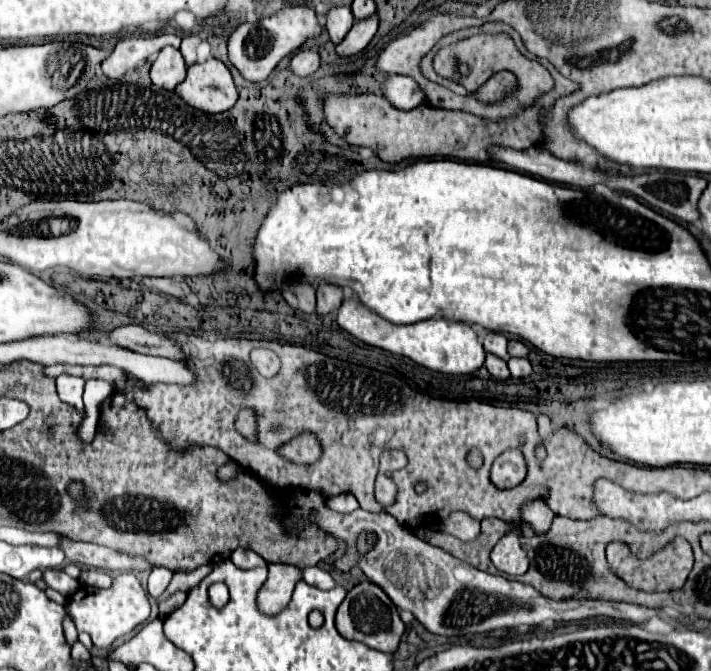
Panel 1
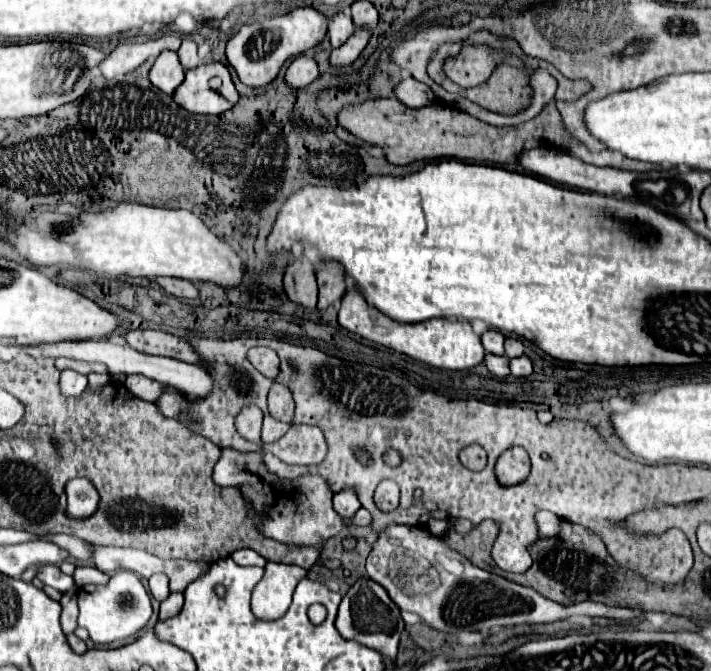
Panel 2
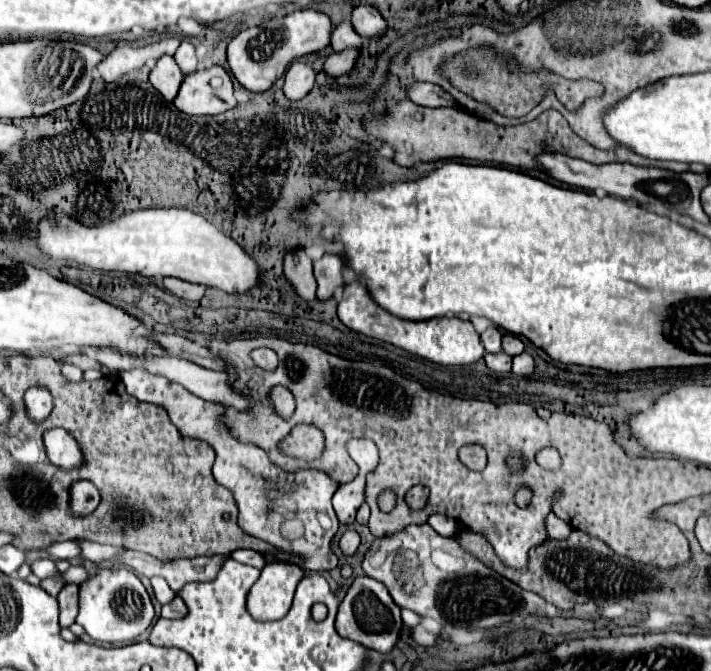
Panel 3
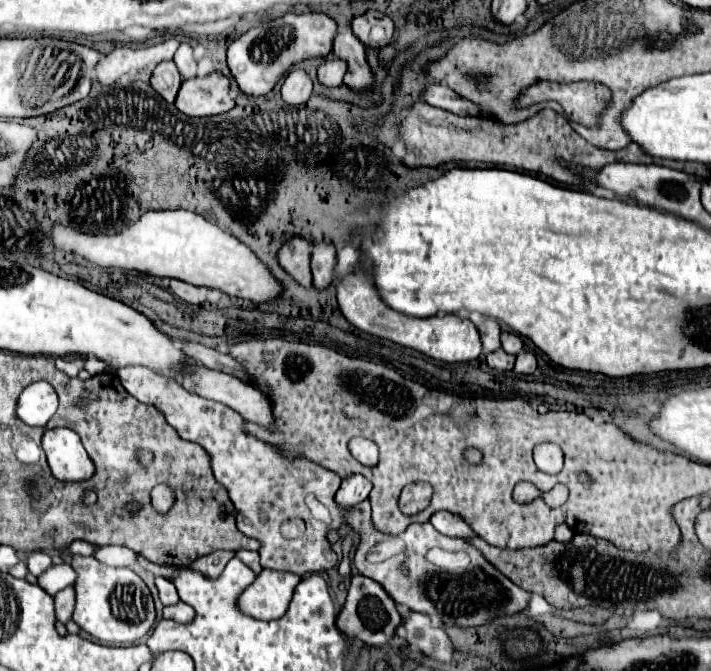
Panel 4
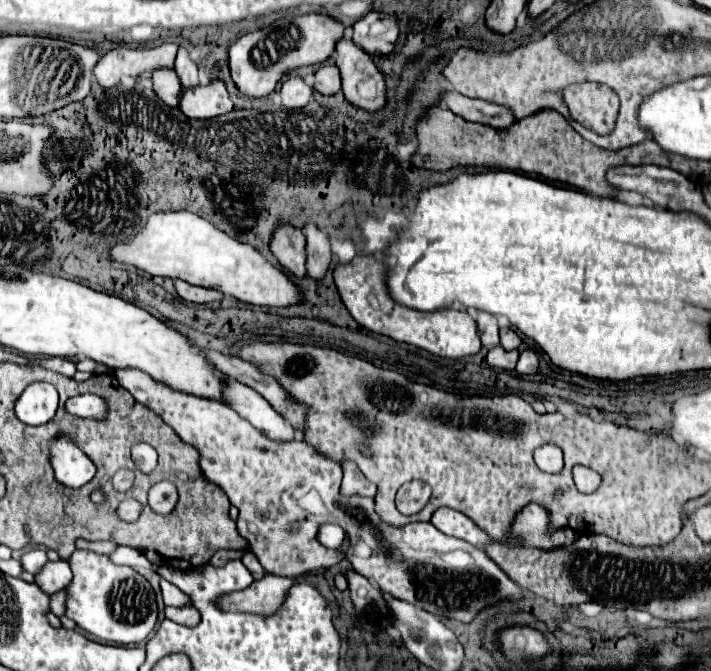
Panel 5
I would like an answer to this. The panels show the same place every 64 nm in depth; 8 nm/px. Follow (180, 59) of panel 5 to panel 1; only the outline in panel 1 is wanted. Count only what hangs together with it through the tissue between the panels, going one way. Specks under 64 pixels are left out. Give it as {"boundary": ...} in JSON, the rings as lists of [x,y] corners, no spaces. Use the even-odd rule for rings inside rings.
{"boundary":[[[186,34],[186,36],[182,38],[180,52],[182,52],[182,56],[184,56],[184,60],[186,60],[188,66],[196,62],[196,48],[198,48],[200,42],[202,42],[202,38],[200,38],[198,34]]]}

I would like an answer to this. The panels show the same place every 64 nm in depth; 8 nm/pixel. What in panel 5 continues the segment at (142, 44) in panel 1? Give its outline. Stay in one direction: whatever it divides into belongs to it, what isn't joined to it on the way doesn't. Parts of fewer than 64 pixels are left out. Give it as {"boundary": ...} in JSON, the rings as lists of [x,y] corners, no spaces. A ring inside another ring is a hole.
{"boundary":[[[166,42],[156,48],[114,48],[100,58],[94,68],[94,76],[100,86],[112,88],[120,82],[122,76],[138,76],[148,70],[156,70],[162,66],[174,66],[178,44]]]}

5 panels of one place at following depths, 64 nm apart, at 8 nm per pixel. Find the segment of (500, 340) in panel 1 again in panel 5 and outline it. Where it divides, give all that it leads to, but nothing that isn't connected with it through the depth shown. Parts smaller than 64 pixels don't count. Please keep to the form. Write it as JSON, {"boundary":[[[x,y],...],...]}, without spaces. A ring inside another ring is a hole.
{"boundary":[[[480,312],[478,314],[478,330],[480,330],[480,338],[482,338],[482,346],[484,348],[494,348],[498,346],[498,322],[496,316],[488,314],[488,312]]]}

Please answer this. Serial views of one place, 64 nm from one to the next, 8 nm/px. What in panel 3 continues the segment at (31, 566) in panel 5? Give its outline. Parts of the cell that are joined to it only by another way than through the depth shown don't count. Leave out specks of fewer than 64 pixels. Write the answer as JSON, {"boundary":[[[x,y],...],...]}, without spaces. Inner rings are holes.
{"boundary":[[[40,558],[40,560],[34,560],[32,562],[32,572],[40,578],[40,580],[46,580],[46,578],[60,578],[60,572],[56,568],[56,564],[48,558]]]}

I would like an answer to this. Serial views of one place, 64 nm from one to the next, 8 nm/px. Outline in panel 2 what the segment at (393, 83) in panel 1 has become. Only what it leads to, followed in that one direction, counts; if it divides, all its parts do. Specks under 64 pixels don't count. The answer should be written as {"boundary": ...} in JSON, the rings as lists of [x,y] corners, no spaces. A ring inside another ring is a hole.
{"boundary":[[[410,76],[400,80],[394,86],[394,94],[396,94],[396,100],[400,100],[408,108],[420,108],[420,106],[428,106],[428,104],[436,102],[436,96],[432,96],[434,92],[426,84],[418,82]]]}

